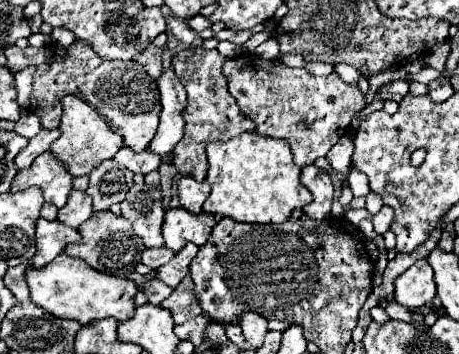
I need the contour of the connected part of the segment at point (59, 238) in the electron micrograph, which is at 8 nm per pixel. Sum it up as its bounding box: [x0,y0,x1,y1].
[32,218,80,268]

